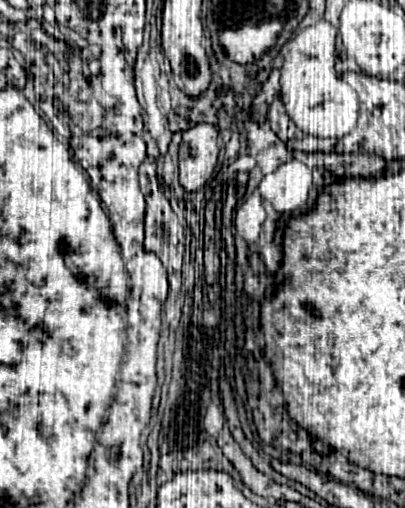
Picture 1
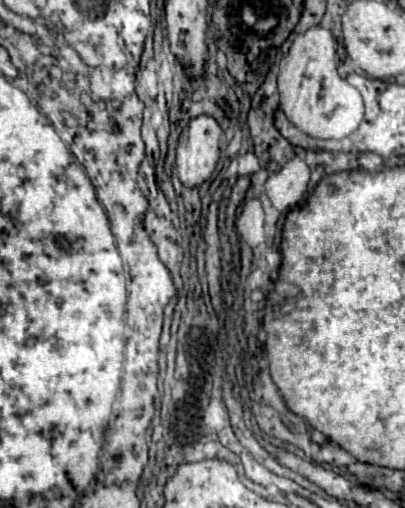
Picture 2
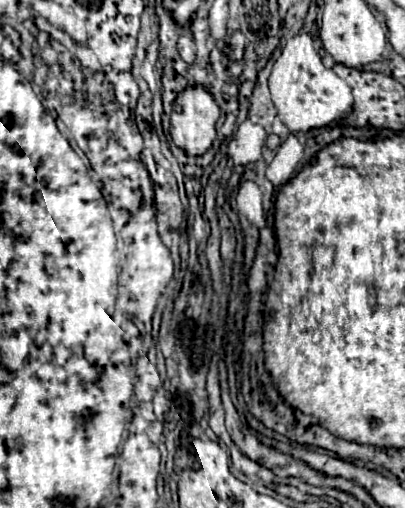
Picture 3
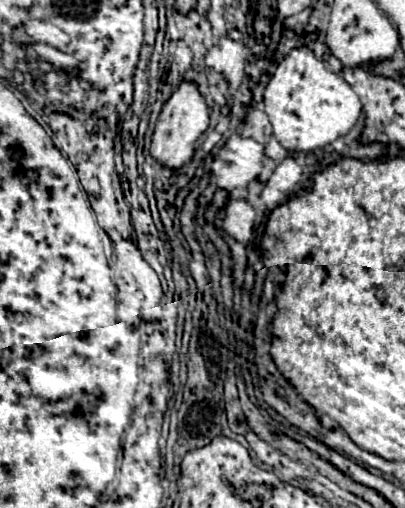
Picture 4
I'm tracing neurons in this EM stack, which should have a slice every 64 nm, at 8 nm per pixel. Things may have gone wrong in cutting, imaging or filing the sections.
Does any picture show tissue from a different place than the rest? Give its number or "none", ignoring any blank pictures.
none

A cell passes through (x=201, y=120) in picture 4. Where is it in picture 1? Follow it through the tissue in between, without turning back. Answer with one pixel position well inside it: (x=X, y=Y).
(x=198, y=150)

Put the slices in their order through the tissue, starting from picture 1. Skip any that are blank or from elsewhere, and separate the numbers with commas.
1, 2, 3, 4

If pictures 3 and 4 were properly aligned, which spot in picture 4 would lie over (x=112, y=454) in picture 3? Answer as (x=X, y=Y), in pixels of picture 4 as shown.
(x=114, y=443)

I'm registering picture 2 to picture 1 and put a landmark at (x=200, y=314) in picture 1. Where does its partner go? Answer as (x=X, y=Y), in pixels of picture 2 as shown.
(x=201, y=318)

